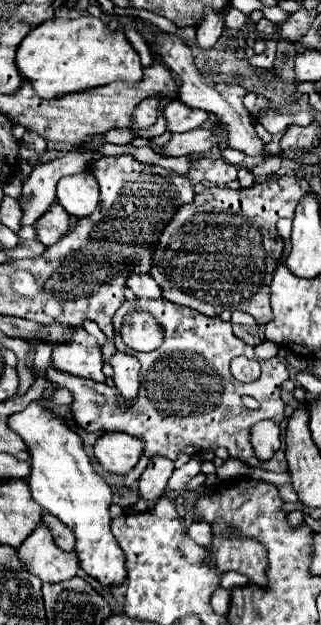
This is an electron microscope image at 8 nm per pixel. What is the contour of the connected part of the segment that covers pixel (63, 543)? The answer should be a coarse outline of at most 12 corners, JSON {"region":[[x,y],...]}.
{"region":[[43,512],[43,524],[49,526],[57,546],[71,552],[75,534],[59,518]]}

